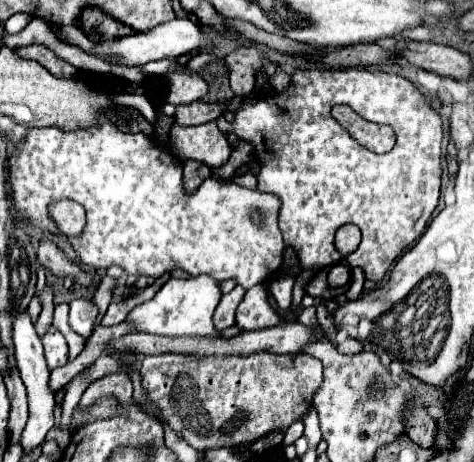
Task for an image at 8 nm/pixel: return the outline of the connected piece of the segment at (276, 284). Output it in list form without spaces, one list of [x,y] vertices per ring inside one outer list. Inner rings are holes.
[[[282,274],[282,276],[284,276],[284,278],[272,280],[270,292],[272,292],[278,308],[280,308],[280,310],[286,310],[286,308],[290,308],[290,304],[292,304],[292,288],[294,288],[294,280],[296,280],[296,278],[294,278],[292,274]]]

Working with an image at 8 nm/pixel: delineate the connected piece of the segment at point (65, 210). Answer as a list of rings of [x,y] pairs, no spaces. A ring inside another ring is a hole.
[[[58,200],[58,202],[52,202],[48,208],[50,208],[50,218],[54,220],[56,228],[64,236],[76,238],[82,234],[86,226],[86,212],[78,202]]]

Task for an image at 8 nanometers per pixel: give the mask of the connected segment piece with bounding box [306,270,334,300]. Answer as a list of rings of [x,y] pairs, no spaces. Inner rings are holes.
[[[320,270],[314,278],[312,278],[312,282],[308,282],[308,286],[306,286],[306,292],[310,294],[310,296],[314,296],[314,298],[332,298],[334,294],[332,294],[332,288],[328,286],[328,280],[326,280],[326,274]]]

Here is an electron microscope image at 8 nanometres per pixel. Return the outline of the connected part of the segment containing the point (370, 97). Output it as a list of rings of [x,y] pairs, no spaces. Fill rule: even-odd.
[[[312,68],[312,70],[296,70],[296,72],[292,74],[292,86],[290,86],[290,90],[286,90],[284,94],[278,94],[278,96],[274,96],[274,98],[262,98],[262,100],[258,100],[256,104],[244,106],[240,112],[234,114],[234,122],[232,122],[232,124],[226,122],[224,118],[218,118],[216,122],[218,122],[218,126],[220,126],[220,130],[222,130],[224,134],[226,134],[226,132],[234,132],[236,136],[240,136],[240,138],[244,138],[244,140],[248,140],[248,142],[252,142],[252,144],[256,146],[256,154],[258,154],[258,158],[260,158],[260,162],[262,162],[262,168],[260,168],[260,174],[258,174],[258,190],[260,190],[260,192],[270,192],[270,194],[274,194],[274,196],[280,198],[282,206],[280,206],[280,214],[278,214],[278,226],[282,228],[282,234],[284,234],[286,244],[296,248],[302,268],[322,268],[322,266],[332,266],[332,264],[336,264],[336,262],[346,262],[350,268],[362,268],[368,280],[380,282],[380,280],[386,276],[386,272],[390,272],[390,268],[392,268],[394,262],[400,258],[400,254],[402,254],[414,240],[420,238],[420,234],[424,232],[424,228],[426,228],[426,224],[428,224],[432,212],[434,212],[436,206],[438,206],[438,200],[440,200],[440,184],[442,184],[442,182],[440,182],[440,178],[442,178],[442,164],[440,164],[440,162],[442,162],[442,152],[440,152],[440,144],[442,144],[442,136],[444,136],[444,132],[442,132],[442,120],[440,120],[440,116],[428,106],[426,98],[414,88],[414,84],[408,82],[406,78],[402,78],[402,76],[386,74],[386,72],[380,72],[380,70],[376,70],[376,72],[366,72],[364,68],[328,68],[328,70]],[[336,104],[346,104],[346,106],[350,106],[350,108],[356,110],[364,120],[380,122],[380,124],[392,126],[394,132],[396,132],[396,148],[392,148],[388,154],[376,154],[376,152],[370,152],[370,150],[366,150],[364,146],[360,146],[358,140],[354,140],[354,138],[348,134],[348,130],[346,130],[344,126],[340,126],[340,124],[332,118],[330,110],[332,110],[332,106],[336,106]],[[344,224],[356,224],[356,226],[360,228],[360,232],[362,232],[362,242],[360,242],[358,250],[354,250],[352,254],[346,254],[346,256],[342,256],[342,254],[336,250],[336,246],[334,246],[334,234],[336,234],[336,230],[338,230],[340,226],[344,226]]]

